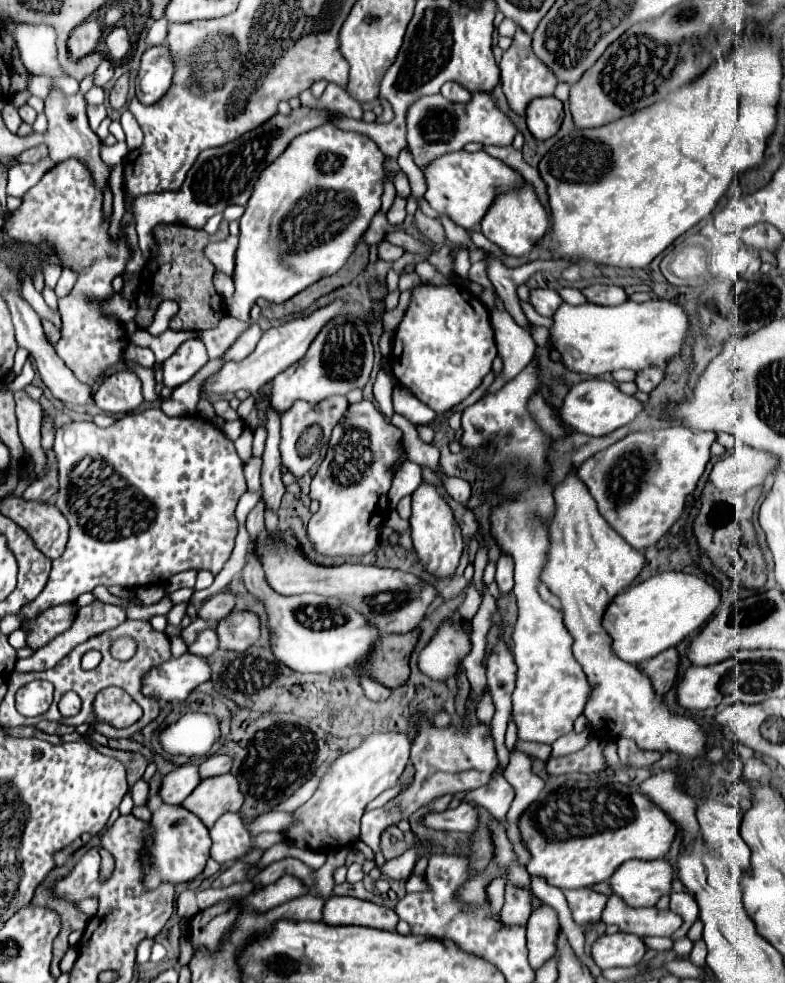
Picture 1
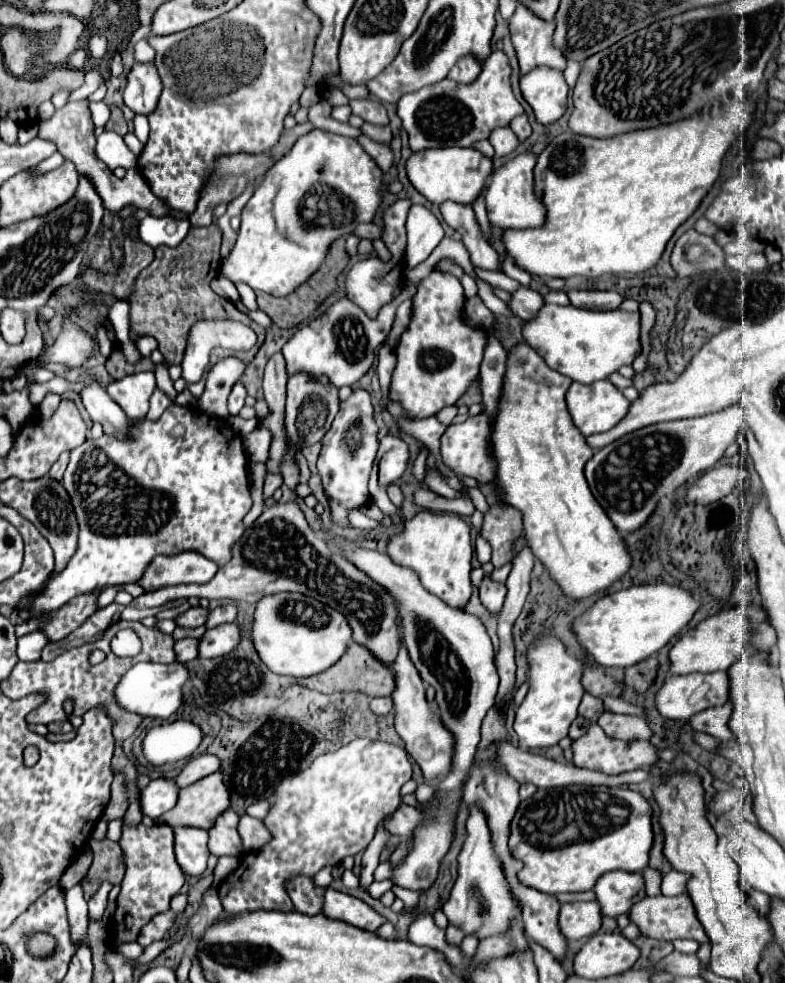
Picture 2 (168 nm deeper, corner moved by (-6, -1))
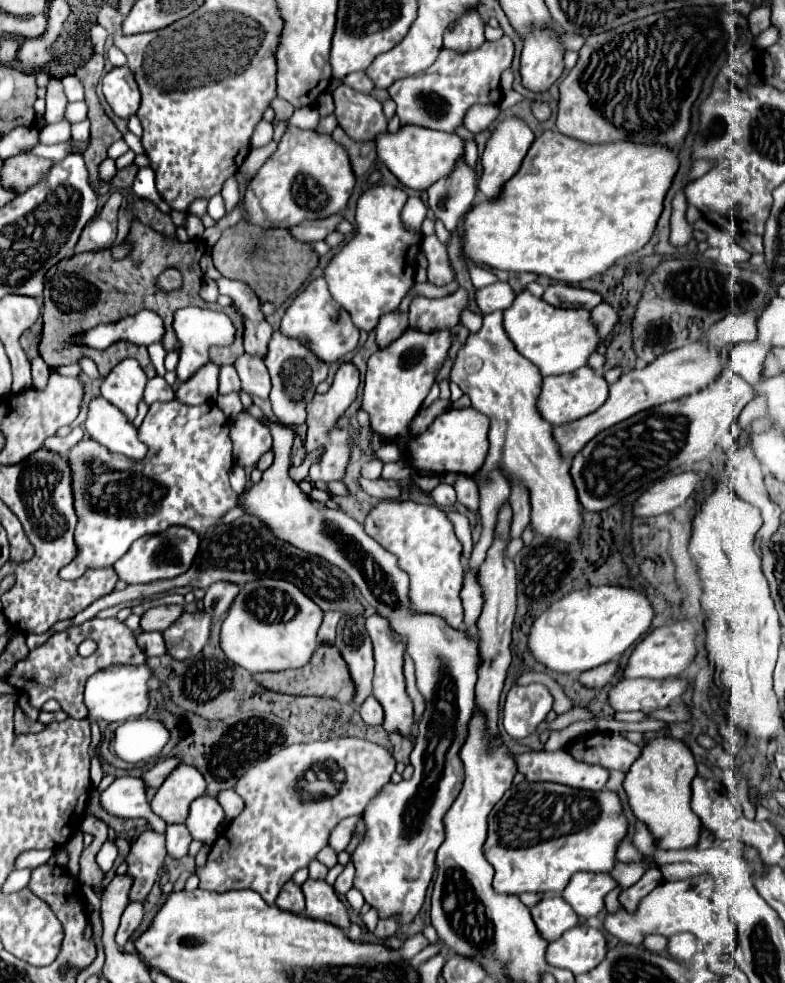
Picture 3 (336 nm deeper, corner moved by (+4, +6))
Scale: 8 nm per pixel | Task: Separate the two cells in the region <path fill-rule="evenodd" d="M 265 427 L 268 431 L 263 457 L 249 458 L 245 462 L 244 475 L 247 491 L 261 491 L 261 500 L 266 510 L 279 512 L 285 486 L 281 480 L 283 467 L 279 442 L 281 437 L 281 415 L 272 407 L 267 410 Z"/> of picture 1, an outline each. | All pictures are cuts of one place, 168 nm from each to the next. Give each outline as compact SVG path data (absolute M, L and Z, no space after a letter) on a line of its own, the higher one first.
M272 407L267 410L265 427L268 431L261 468L261 500L266 510L279 512L285 486L281 480L283 467L279 442L281 437L281 415L277 415Z
M262 457L249 458L245 462L244 475L247 482L247 491L261 491Z

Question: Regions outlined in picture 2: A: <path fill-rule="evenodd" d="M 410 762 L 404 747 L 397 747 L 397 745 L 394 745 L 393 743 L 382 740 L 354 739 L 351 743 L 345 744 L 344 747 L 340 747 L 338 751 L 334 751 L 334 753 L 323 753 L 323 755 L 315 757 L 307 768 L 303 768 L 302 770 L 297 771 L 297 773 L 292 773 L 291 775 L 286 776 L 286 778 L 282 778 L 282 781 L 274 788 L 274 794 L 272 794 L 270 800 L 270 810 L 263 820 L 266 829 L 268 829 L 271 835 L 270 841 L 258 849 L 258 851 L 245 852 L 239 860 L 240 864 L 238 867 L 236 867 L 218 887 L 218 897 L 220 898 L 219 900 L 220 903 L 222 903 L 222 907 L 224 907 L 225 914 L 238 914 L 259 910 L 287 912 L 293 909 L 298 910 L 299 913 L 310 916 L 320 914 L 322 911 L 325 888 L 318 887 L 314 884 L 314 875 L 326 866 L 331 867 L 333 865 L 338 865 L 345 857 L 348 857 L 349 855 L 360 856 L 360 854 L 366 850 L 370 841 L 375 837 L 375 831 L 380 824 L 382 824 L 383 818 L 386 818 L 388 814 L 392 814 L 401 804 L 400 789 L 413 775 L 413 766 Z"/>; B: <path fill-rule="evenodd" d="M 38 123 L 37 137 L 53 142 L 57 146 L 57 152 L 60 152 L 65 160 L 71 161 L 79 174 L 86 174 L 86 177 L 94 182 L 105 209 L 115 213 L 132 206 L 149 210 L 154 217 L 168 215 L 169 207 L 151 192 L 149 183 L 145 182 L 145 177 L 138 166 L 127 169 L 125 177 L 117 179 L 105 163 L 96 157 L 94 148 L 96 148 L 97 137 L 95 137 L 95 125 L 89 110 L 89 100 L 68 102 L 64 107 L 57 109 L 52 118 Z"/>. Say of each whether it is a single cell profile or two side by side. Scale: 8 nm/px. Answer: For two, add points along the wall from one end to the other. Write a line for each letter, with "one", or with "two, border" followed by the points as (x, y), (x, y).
A: two, border (312, 878), (305, 875), (296, 875), (286, 885), (286, 891), (294, 908)
B: one

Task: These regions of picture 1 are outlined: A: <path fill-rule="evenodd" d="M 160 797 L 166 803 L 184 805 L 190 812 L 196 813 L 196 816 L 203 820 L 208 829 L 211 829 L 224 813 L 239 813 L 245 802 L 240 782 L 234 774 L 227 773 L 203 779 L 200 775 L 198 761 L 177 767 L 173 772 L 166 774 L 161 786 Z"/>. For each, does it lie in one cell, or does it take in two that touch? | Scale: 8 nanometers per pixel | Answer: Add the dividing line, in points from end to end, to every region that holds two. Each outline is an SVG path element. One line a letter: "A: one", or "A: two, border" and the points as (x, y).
A: two, border (203, 779), (191, 794), (180, 803)

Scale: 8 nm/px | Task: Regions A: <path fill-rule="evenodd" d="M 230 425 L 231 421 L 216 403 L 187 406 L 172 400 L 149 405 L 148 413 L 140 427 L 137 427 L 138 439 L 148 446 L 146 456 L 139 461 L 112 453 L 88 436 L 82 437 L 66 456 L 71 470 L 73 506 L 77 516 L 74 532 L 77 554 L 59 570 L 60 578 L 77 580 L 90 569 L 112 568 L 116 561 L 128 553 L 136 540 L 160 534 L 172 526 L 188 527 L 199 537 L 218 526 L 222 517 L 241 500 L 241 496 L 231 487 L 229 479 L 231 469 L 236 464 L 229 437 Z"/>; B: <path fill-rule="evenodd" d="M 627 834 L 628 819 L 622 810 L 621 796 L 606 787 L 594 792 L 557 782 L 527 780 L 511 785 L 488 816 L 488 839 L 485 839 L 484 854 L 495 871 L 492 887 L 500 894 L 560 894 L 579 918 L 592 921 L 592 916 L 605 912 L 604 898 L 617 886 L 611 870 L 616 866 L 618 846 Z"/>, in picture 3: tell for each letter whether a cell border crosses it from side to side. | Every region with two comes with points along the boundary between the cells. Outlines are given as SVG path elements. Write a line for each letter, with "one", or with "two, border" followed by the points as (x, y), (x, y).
A: one
B: two, border (610, 873), (578, 871), (568, 880), (560, 893)

